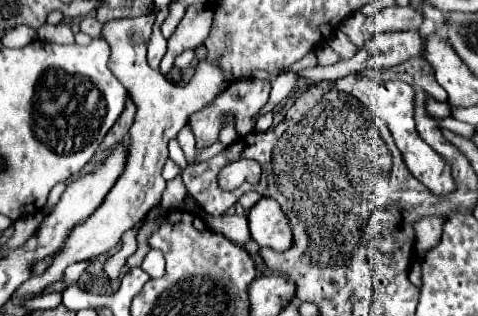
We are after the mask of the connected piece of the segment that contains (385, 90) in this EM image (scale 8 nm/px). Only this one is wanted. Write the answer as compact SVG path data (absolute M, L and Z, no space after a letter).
M387 81L387 83L383 83L383 85L379 87L379 91L377 91L377 99L375 99L375 103L373 103L373 113L375 113L383 123L387 123L387 127L389 127L389 131L391 131L391 135L393 135L393 141L395 141L397 149L399 149L401 155L403 155L403 161L405 161L407 169L409 169L425 187L429 187L433 195L439 195L439 197L449 195L449 193L453 193L455 187L457 187L457 185L455 185L455 179L453 179L453 175L451 175L451 165L419 137L419 133L417 133L417 129L415 129L415 119L413 119L413 113L415 113L413 103L415 103L415 91L413 91L407 83L403 83L403 81Z

